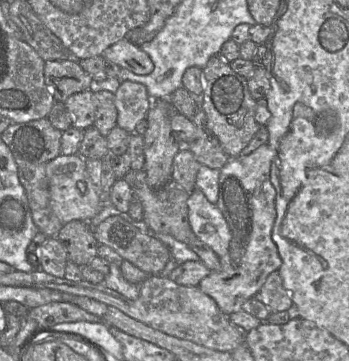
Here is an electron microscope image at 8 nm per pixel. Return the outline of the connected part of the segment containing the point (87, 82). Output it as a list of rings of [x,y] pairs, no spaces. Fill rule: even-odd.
[[[49,60],[44,66],[45,83],[57,103],[64,103],[71,95],[93,88],[92,78],[79,63]]]

